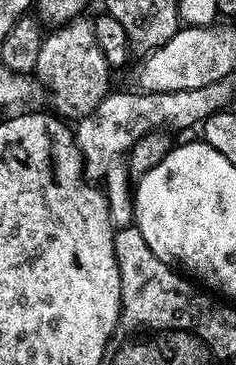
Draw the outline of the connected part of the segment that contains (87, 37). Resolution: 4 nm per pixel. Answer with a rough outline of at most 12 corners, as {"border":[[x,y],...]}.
{"border":[[91,18],[45,34],[34,75],[57,116],[109,94]]}

